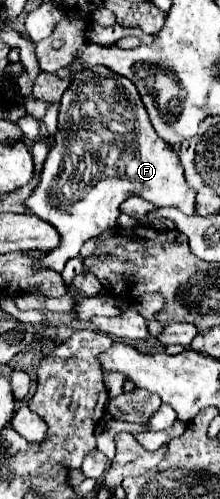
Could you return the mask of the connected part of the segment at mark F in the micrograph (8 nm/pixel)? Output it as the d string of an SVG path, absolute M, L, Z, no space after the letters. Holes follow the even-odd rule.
M97 65L97 69L83 69L75 73L69 89L63 93L61 99L59 129L61 131L55 135L55 147L49 151L47 161L43 165L41 183L37 185L33 195L25 201L27 211L55 225L55 229L59 229L63 239L59 249L53 249L49 255L37 262L35 266L37 269L63 271L65 261L69 257L79 255L79 249L87 239L97 237L109 227L115 227L115 221L119 217L119 205L131 195L142 197L153 203L155 207L177 207L185 215L195 215L195 191L185 181L177 153L165 141L161 141L161 137L151 127L141 97L135 85L127 77L121 77L119 73L103 65ZM87 115L95 123L87 123Z

